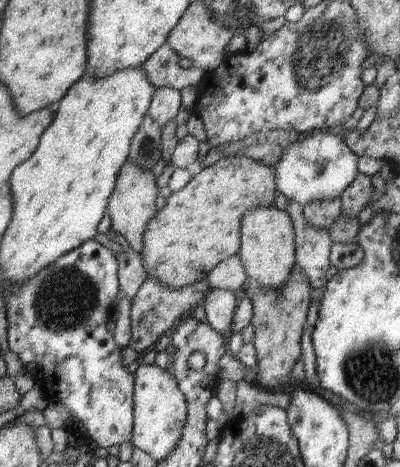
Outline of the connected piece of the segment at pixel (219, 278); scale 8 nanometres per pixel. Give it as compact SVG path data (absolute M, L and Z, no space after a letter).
M234 255L223 262L220 262L207 277L211 288L228 290L234 294L247 280L246 272L242 267L239 255Z

